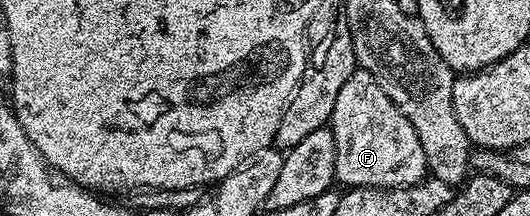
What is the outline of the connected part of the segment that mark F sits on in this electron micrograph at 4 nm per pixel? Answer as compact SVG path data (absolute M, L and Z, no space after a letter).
M355 68L345 79L345 87L337 95L337 104L329 122L337 151L335 179L343 187L353 189L404 189L417 185L428 176L425 151L413 131L413 123L385 95L369 75Z

